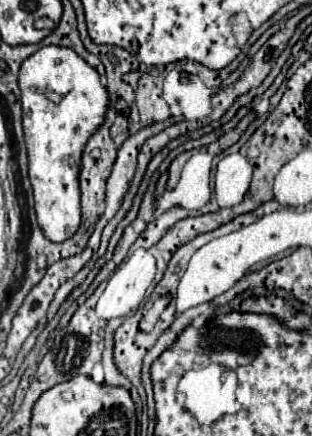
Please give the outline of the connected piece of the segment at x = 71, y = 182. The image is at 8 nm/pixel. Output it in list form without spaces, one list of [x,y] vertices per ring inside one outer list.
[[[48,45],[30,55],[20,67],[20,91],[22,91],[22,115],[24,115],[24,137],[28,147],[28,167],[30,183],[36,199],[36,217],[44,235],[54,241],[70,239],[80,227],[80,157],[88,137],[104,123],[104,113],[108,111],[108,91],[100,81],[100,73],[90,67],[76,51],[68,47]]]

